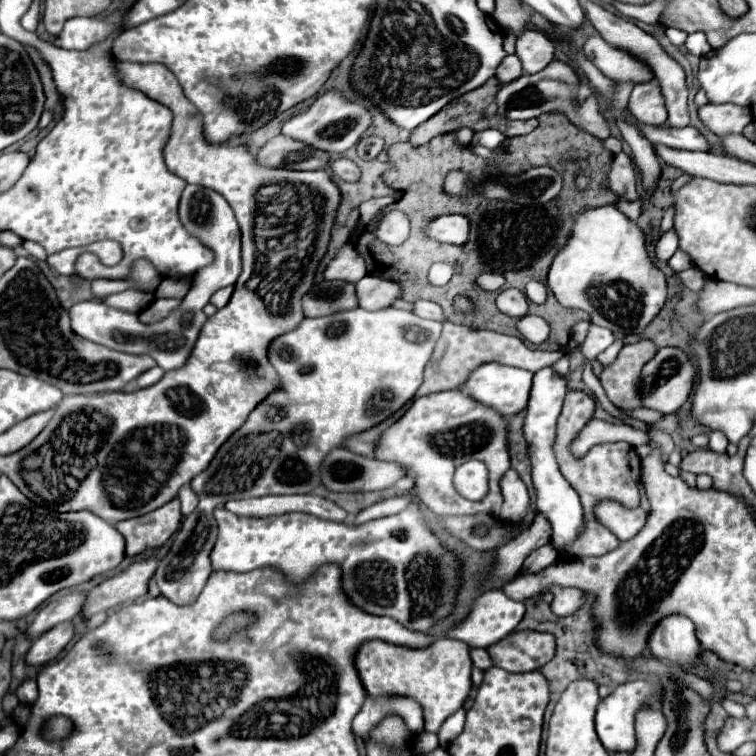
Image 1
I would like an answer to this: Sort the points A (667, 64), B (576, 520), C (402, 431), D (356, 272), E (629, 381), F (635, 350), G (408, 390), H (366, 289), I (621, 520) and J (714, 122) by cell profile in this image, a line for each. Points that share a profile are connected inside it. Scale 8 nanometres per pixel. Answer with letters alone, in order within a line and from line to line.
A
B
C
D
E F
G
H
I
J

